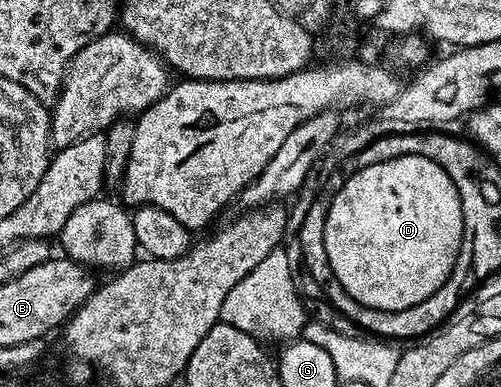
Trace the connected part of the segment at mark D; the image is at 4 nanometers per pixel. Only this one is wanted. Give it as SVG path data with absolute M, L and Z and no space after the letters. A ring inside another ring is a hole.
M407 155L399 159L387 159L383 163L371 163L371 167L363 167L344 179L346 181L342 183L341 190L334 195L333 202L325 213L325 257L329 260L330 271L333 272L332 280L345 288L347 295L351 295L359 303L383 311L403 311L403 307L415 307L415 303L423 303L423 299L435 295L435 291L439 291L441 284L449 278L449 272L457 261L463 235L463 211L459 203L459 191L455 183L451 183L447 171L443 171L443 167L439 167L439 163L431 159Z

